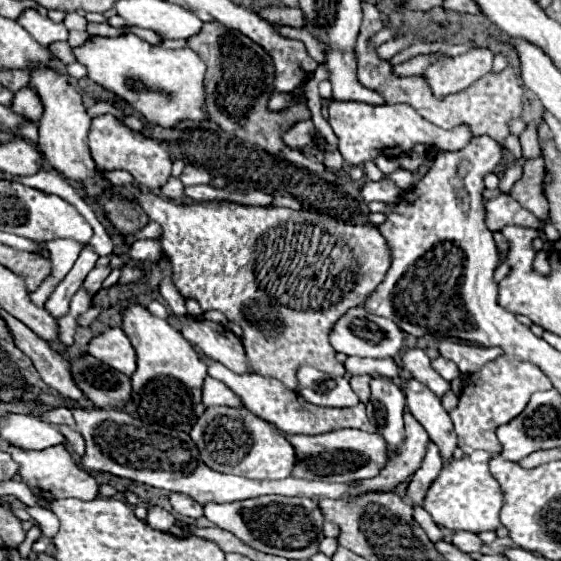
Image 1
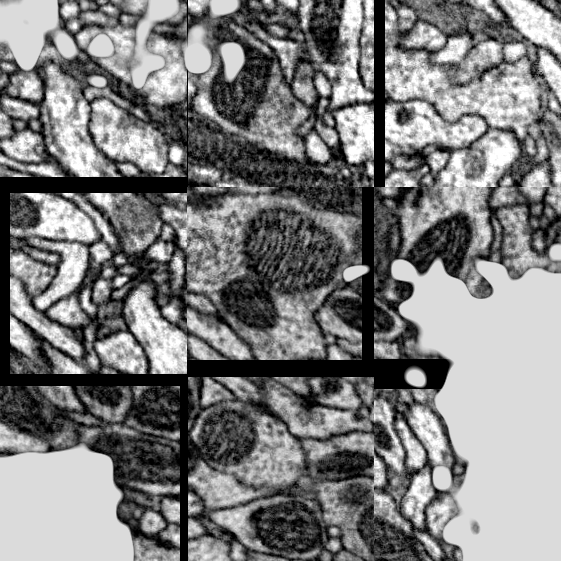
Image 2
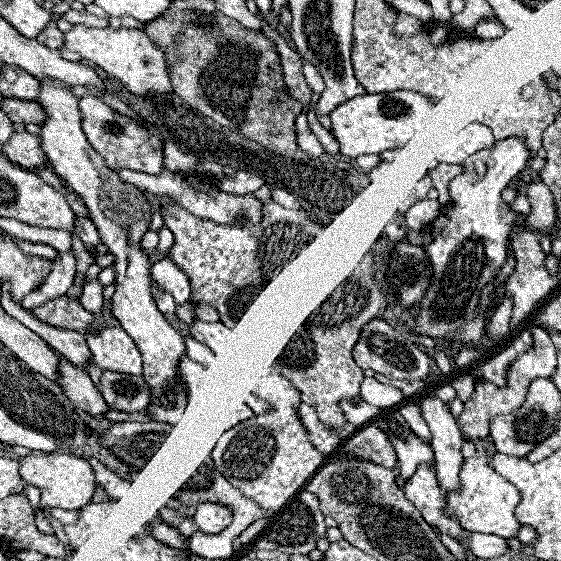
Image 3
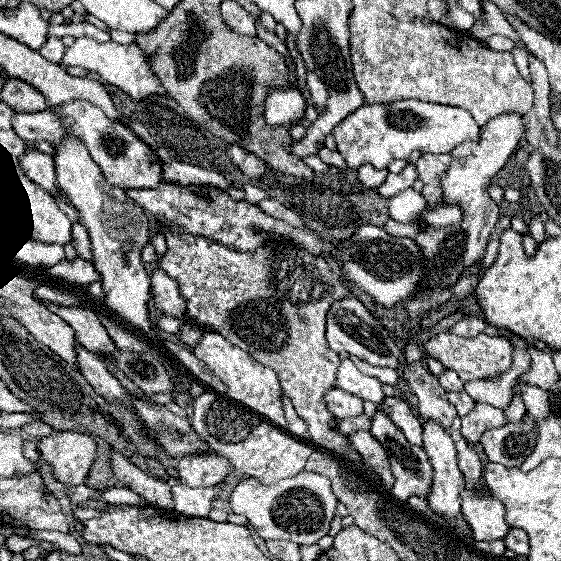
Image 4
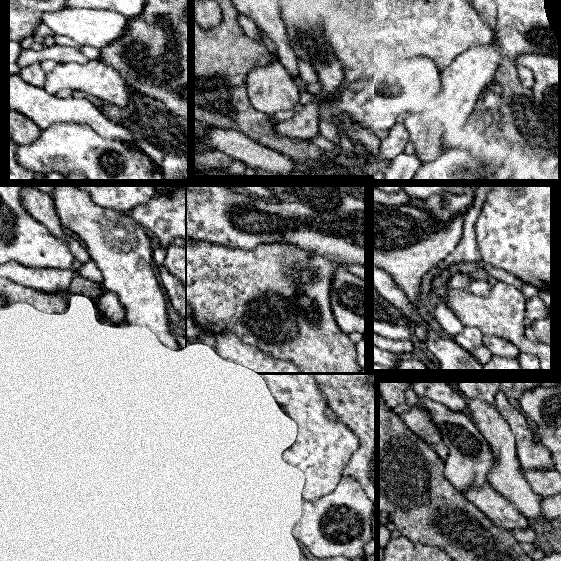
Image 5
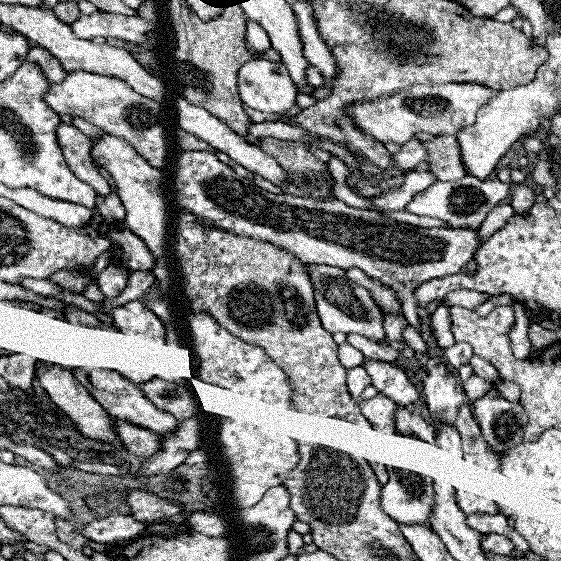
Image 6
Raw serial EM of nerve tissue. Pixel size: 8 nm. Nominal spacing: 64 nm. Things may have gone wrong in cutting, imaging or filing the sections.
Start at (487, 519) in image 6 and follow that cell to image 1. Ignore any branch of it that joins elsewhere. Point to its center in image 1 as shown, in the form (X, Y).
(467, 497)

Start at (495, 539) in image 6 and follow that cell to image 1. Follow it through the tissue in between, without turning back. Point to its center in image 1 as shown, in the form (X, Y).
(470, 543)

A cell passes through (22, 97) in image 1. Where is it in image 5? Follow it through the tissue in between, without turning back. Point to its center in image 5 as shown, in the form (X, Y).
(22, 131)

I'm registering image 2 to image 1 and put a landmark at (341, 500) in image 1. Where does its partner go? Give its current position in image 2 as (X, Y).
(342, 502)

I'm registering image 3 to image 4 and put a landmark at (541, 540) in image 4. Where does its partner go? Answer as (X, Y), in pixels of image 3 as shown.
(554, 533)

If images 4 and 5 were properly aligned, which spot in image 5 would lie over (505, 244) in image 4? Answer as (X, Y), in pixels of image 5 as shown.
(495, 198)

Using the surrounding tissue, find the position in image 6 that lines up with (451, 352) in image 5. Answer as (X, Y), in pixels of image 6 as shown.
(433, 367)

